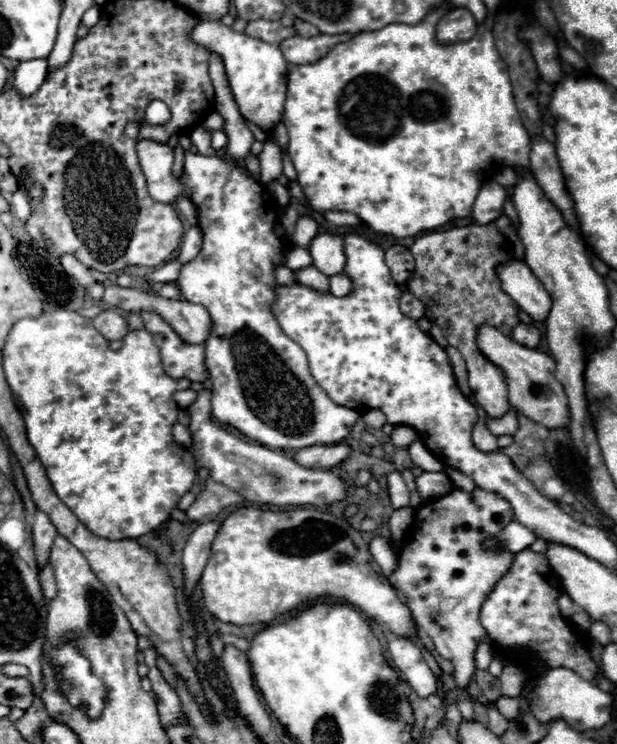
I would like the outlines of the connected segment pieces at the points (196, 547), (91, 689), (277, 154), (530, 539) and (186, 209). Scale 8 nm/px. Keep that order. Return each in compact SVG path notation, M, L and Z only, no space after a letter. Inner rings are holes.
M210 521L210 523L202 523L198 525L198 529L190 535L186 547L184 547L184 593L186 597L192 595L196 583L200 581L200 575L208 563L208 555L210 555L210 545L218 533L218 523Z
M64 645L60 649L54 649L48 653L50 661L58 669L58 679L62 681L62 693L68 697L68 701L78 707L86 705L88 715L94 719L102 713L106 687L102 679L92 675L90 661L74 647Z
M268 141L264 151L260 153L260 169L262 169L262 183L270 183L282 175L282 151L276 141Z
M510 521L510 523L504 527L504 531L500 533L500 537L486 541L484 547L486 547L486 549L492 549L492 547L498 547L498 543L500 543L500 545L504 545L508 551L516 553L516 551L528 549L534 541L536 541L536 535L534 535L528 527L524 527L524 525L516 523L516 521Z
M176 197L174 205L178 207L178 211L186 217L186 221L188 221L190 225L196 225L196 223L198 223L198 213L196 213L196 207L194 207L194 203L192 203L188 197Z

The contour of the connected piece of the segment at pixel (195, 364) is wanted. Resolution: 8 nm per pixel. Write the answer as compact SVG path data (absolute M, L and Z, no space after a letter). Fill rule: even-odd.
M140 313L144 319L144 327L150 335L154 335L154 343L160 349L164 371L170 377L186 377L190 381L206 381L208 369L204 363L204 345L188 345L184 343L174 329L158 315Z

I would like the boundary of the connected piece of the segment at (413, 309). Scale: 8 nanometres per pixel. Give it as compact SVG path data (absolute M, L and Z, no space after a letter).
M402 293L402 299L400 299L400 309L402 309L402 313L406 313L408 317L412 317L412 319L420 319L420 317L424 317L424 313L426 313L426 307L424 307L424 303L420 303L412 293Z

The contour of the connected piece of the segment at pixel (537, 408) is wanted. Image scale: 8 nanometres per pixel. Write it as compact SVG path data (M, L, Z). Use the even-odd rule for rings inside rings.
M488 325L480 327L480 331L478 331L478 347L494 365L502 367L502 371L506 373L508 401L518 413L530 417L536 423L542 423L548 429L568 427L568 423L570 423L568 397L566 397L562 385L556 381L556 375L554 375L556 361L550 355L546 355L538 349L528 349Z

